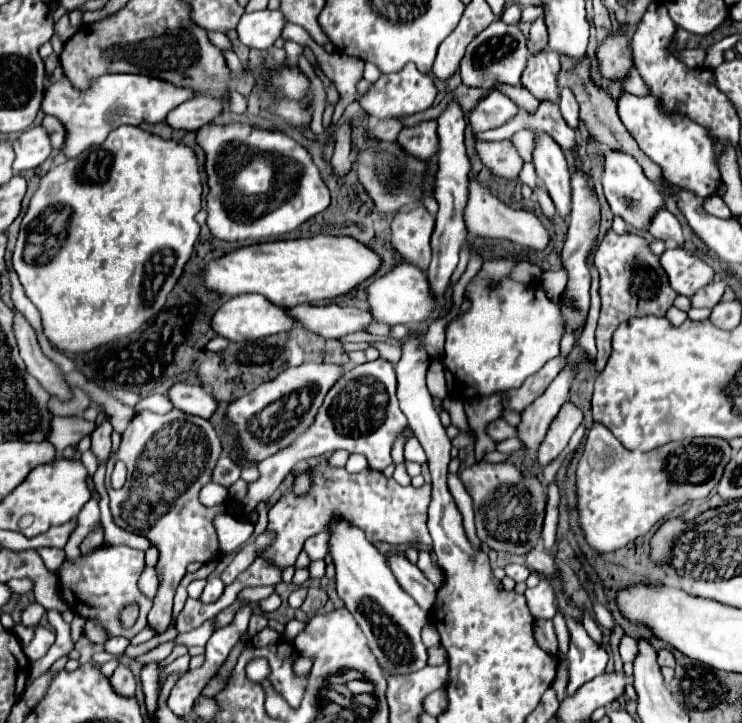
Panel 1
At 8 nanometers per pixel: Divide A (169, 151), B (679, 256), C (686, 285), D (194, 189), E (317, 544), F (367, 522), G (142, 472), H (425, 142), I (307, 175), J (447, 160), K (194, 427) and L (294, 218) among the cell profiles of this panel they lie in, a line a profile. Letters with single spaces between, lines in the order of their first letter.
A D
B C
E
F
G K
H
I L
J

